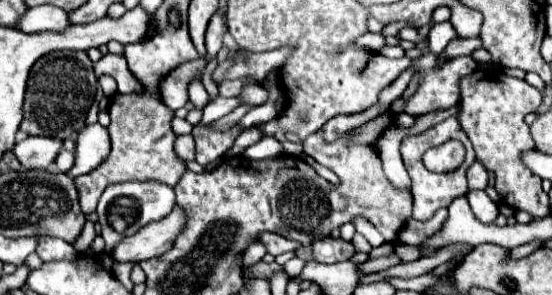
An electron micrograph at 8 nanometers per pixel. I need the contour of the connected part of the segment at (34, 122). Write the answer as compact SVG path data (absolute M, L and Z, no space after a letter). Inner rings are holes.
M63 50L39 58L27 80L21 130L29 136L49 136L61 140L71 138L75 132L85 128L85 118L93 104L95 90L97 78L93 74L93 62L85 52Z

